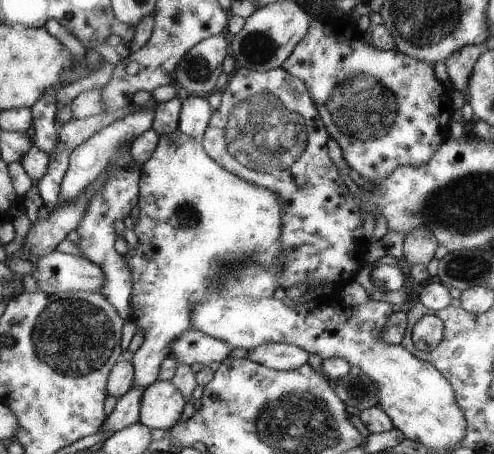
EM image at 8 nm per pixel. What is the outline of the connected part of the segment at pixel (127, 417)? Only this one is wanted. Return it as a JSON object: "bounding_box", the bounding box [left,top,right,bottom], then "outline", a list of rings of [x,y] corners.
{"bounding_box":[103,386,144,435],"outline":[[[133,386],[117,400],[115,408],[103,424],[106,435],[113,434],[139,421],[141,397],[144,390],[144,388]]]}

